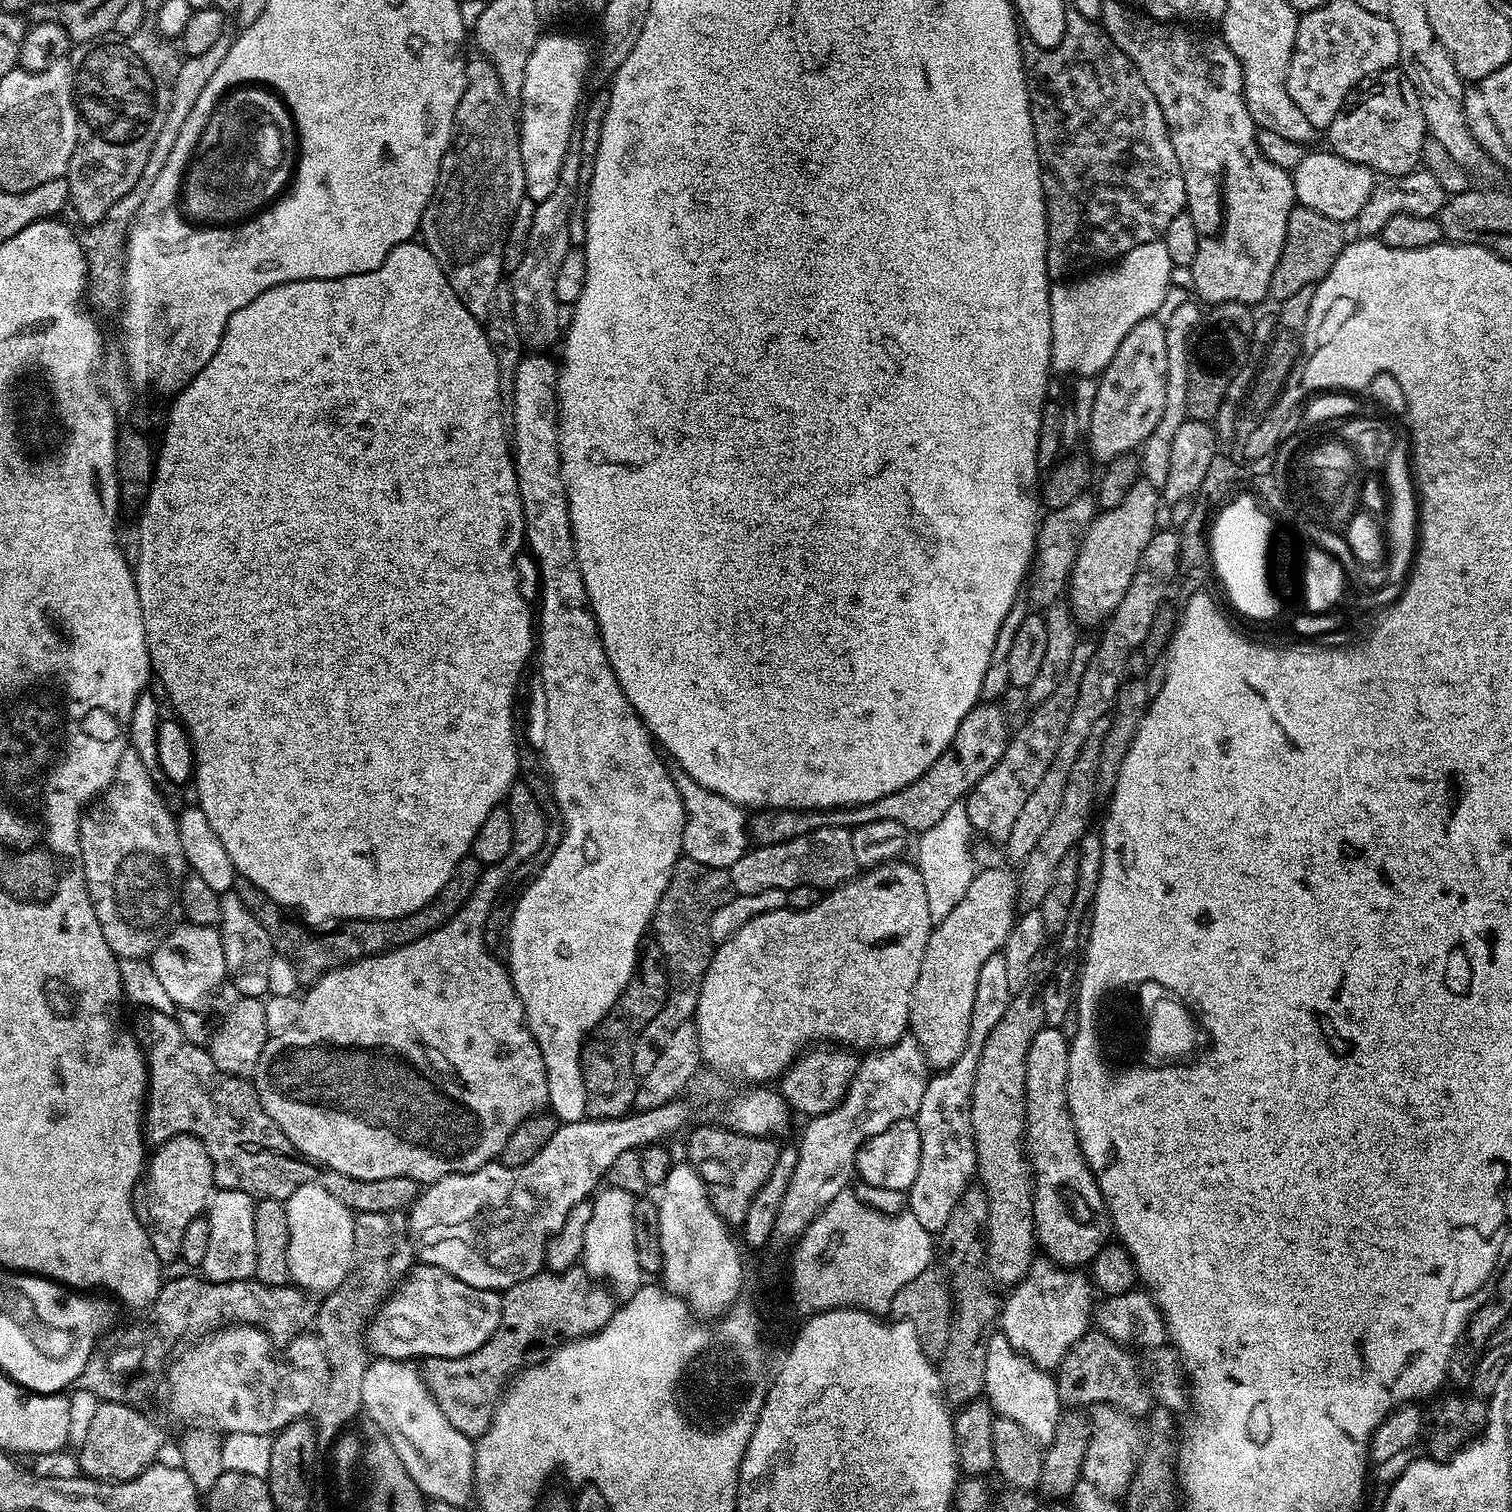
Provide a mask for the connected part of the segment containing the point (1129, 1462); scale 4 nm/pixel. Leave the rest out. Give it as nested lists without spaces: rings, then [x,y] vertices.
[[[1094,1404],[1087,1409],[1090,1440],[1086,1446],[1084,1475],[1091,1486],[1105,1498],[1119,1501],[1128,1491],[1136,1473],[1136,1461],[1142,1451],[1142,1428],[1135,1419],[1118,1410],[1113,1404]]]

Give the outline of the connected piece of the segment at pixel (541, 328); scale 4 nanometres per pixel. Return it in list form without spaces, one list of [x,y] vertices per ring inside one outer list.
[[[573,138],[568,147],[566,158],[562,162],[562,174],[558,178],[558,186],[554,186],[554,194],[550,198],[539,201],[534,210],[534,222],[530,226],[528,241],[522,254],[522,262],[518,262],[512,280],[512,316],[516,319],[516,328],[520,331],[520,340],[528,350],[548,350],[552,343],[562,336],[560,324],[561,305],[556,302],[554,294],[554,278],[558,278],[558,266],[562,266],[562,258],[566,258],[569,250],[569,221],[575,206],[576,192],[579,190],[580,140]]]

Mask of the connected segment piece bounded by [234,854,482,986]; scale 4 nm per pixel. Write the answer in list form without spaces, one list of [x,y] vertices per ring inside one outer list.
[[[463,856],[458,866],[454,866],[454,874],[448,879],[446,886],[442,886],[436,897],[417,912],[389,920],[346,920],[327,930],[317,930],[299,919],[287,920],[284,917],[285,909],[273,902],[262,890],[258,890],[258,886],[254,886],[254,882],[250,882],[245,876],[237,875],[234,891],[238,898],[242,898],[242,906],[246,906],[246,910],[250,910],[250,914],[258,918],[258,926],[266,930],[275,955],[286,958],[286,962],[294,966],[294,974],[299,978],[301,985],[310,986],[330,970],[345,968],[355,960],[363,960],[365,956],[376,956],[380,952],[390,951],[391,948],[401,948],[438,930],[462,907],[466,898],[470,898],[474,886],[480,880],[481,871],[482,865],[475,856]]]

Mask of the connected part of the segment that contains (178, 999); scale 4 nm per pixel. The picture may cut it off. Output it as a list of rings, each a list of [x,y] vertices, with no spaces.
[[[180,922],[165,936],[164,941],[152,951],[150,963],[154,974],[162,981],[166,994],[170,994],[173,1005],[180,1010],[196,1010],[200,1003],[207,1001],[221,984],[225,983],[228,971],[226,970],[226,954],[222,954],[222,938],[215,927],[204,928],[200,924]]]

